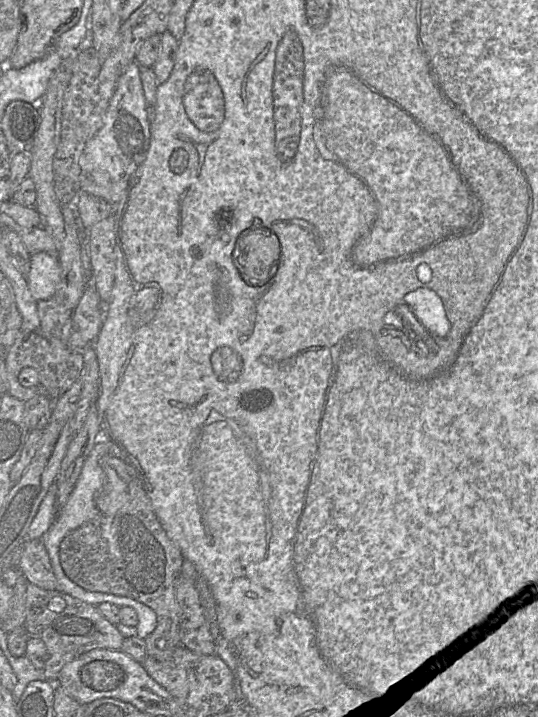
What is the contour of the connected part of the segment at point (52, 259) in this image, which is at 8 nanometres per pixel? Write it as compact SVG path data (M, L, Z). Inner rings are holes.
M39 252L31 255L31 265L26 276L28 288L36 301L55 296L61 277L61 267L56 255Z

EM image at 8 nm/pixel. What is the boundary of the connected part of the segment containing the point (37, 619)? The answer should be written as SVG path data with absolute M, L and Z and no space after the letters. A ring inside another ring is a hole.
M31 583L26 590L26 618L24 628L30 637L41 639L48 659L42 677L57 682L61 669L80 655L94 649L120 650L124 637L94 605L59 591L49 591Z

